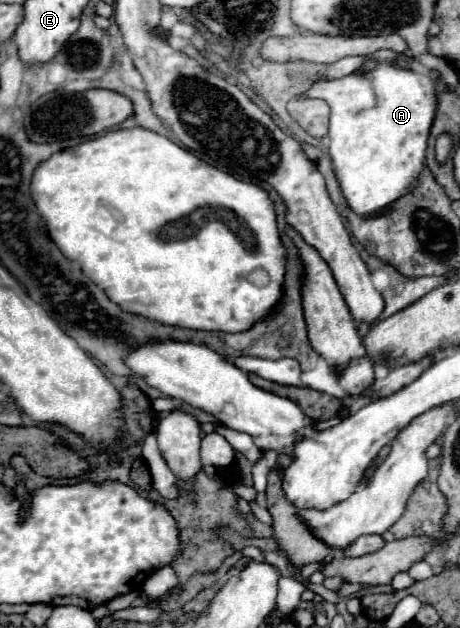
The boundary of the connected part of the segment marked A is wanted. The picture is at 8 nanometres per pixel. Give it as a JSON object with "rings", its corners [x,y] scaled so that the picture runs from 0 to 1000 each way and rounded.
{"rings":[[[833,99],[793,118],[759,118],[737,127],[693,127],[667,146],[654,150],[654,156],[698,156],[720,172],[715,236],[720,236],[724,274],[737,290],[746,315],[754,318],[759,331],[772,341],[789,347],[837,341],[837,334],[846,334],[846,328],[863,315],[907,299],[907,283],[924,268],[924,236],[933,204],[946,185],[950,146],[954,146],[954,121],[946,115],[915,118]]]}

